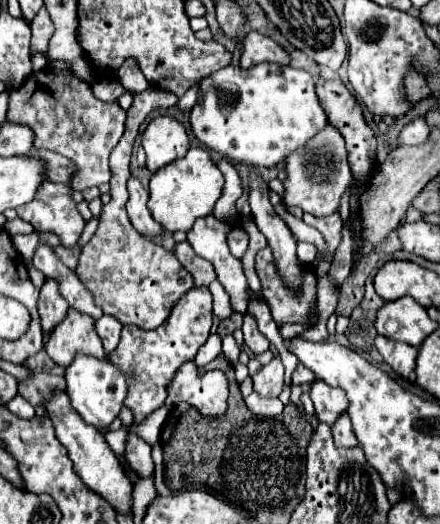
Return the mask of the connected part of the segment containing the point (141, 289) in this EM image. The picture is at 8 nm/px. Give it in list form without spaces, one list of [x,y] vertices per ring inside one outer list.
[[[148,88],[134,96],[132,106],[126,112],[126,130],[110,154],[112,200],[106,206],[102,206],[98,230],[94,232],[92,240],[82,248],[76,266],[80,282],[92,292],[96,306],[100,306],[104,314],[114,316],[120,324],[134,324],[142,330],[154,330],[162,326],[168,320],[172,308],[178,304],[178,300],[188,290],[194,288],[194,278],[172,252],[166,252],[162,246],[134,232],[124,208],[128,202],[128,190],[126,190],[126,182],[130,178],[128,166],[138,128],[152,110],[170,108],[176,104],[176,100],[178,100],[176,96],[168,96],[168,92],[158,92],[158,88]]]

